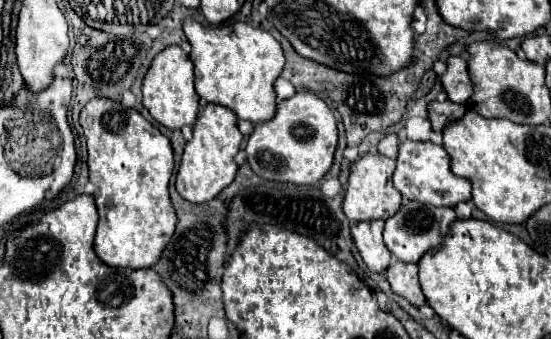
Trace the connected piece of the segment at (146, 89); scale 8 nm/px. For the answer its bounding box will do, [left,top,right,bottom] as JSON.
[143,46,199,130]

